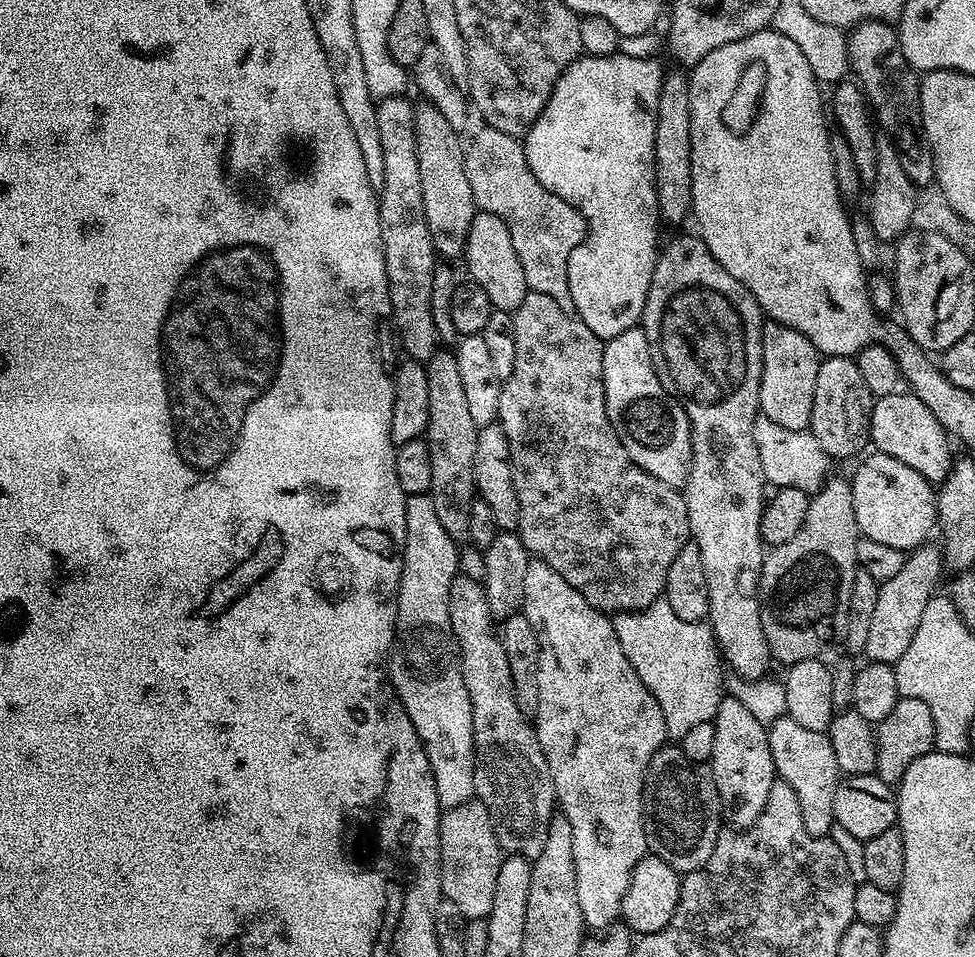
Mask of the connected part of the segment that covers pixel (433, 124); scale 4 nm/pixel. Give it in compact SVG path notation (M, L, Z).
M427 102L415 105L414 134L418 150L418 174L422 174L422 206L426 210L426 226L430 230L432 245L437 257L463 257L466 238L470 234L470 222L476 217L477 207L474 202L474 190L470 190L470 178L466 178L466 158L464 157L465 141L460 141L461 133L438 110L438 106Z

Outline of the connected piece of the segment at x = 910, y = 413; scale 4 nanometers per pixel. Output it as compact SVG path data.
M897 390L879 397L872 405L868 434L875 451L890 454L890 458L898 458L898 462L906 462L910 470L918 470L918 474L922 474L933 485L939 486L952 469L953 441L938 422L938 418L930 414L926 402L913 396L911 391Z

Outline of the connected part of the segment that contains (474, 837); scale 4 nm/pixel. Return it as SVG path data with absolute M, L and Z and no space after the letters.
M467 800L441 815L440 891L443 898L458 906L465 920L482 920L490 914L501 859L502 849L494 834L492 819L481 800Z

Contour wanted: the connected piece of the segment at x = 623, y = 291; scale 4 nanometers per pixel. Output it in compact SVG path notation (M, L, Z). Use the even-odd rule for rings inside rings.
M619 54L581 55L558 78L542 114L538 114L534 126L522 140L526 162L534 178L538 178L546 190L574 205L588 222L588 235L576 247L574 254L570 254L570 298L574 298L576 315L586 322L586 326L590 326L590 330L594 330L597 338L605 342L622 334L622 330L639 325L661 243L662 221L658 210L654 162L658 94L665 74L660 62L656 58L643 60Z

